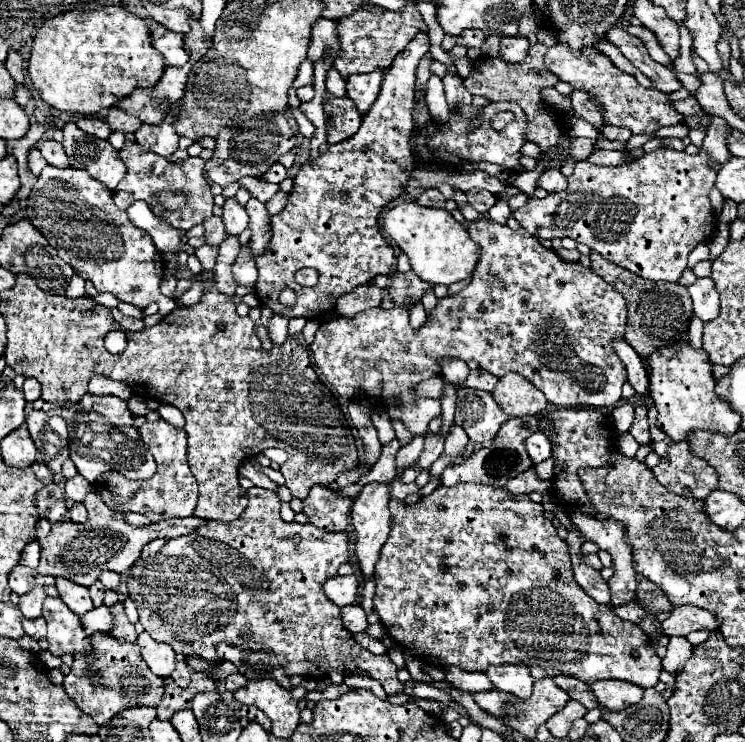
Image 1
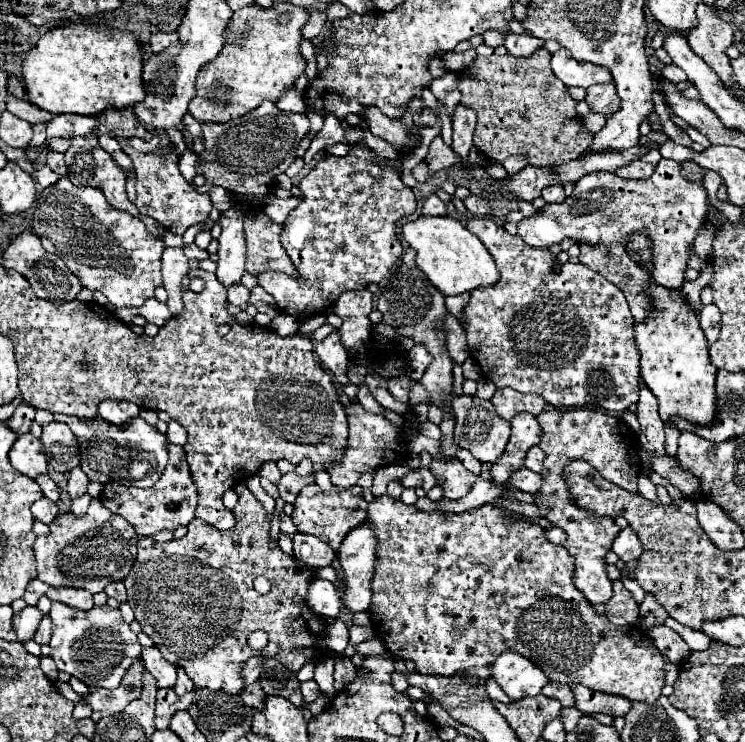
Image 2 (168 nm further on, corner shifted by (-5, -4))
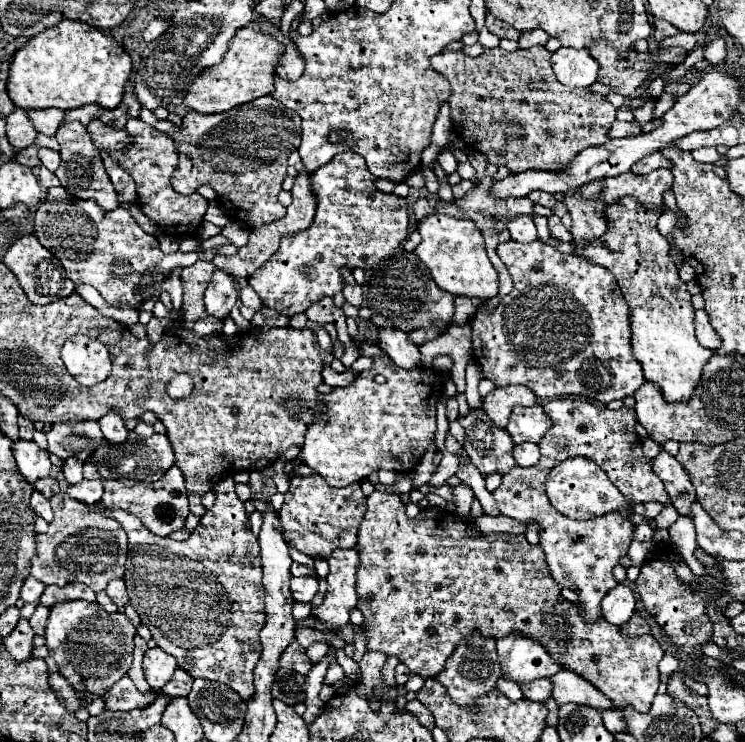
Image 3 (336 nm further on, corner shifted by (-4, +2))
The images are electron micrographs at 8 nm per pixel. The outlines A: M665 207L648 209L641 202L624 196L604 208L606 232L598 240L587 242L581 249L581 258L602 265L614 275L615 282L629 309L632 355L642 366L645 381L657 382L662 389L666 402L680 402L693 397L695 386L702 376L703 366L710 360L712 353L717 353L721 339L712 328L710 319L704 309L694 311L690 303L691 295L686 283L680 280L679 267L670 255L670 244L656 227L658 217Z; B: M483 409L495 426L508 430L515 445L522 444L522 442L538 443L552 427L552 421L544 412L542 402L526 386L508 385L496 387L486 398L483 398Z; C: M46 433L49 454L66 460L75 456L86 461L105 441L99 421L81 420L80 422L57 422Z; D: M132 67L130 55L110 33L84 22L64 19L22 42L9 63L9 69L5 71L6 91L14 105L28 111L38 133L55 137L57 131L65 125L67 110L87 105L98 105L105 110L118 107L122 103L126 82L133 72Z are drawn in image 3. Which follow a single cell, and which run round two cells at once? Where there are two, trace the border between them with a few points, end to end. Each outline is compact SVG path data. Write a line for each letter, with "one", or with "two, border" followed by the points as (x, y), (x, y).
A: two, border (695, 311), (695, 336), (702, 345), (713, 352)
B: two, border (538, 402), (529, 406), (517, 404), (509, 413), (505, 429)
C: one
D: two, border (66, 110), (45, 108), (30, 109), (28, 111)

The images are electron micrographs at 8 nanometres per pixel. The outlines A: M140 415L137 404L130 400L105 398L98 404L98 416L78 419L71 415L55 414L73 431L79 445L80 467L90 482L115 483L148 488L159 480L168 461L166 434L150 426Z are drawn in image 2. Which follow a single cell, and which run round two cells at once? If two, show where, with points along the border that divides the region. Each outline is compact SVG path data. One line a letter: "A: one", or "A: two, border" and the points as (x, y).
A: two, border (98, 415), (112, 423), (118, 424), (124, 423), (131, 417), (138, 416)

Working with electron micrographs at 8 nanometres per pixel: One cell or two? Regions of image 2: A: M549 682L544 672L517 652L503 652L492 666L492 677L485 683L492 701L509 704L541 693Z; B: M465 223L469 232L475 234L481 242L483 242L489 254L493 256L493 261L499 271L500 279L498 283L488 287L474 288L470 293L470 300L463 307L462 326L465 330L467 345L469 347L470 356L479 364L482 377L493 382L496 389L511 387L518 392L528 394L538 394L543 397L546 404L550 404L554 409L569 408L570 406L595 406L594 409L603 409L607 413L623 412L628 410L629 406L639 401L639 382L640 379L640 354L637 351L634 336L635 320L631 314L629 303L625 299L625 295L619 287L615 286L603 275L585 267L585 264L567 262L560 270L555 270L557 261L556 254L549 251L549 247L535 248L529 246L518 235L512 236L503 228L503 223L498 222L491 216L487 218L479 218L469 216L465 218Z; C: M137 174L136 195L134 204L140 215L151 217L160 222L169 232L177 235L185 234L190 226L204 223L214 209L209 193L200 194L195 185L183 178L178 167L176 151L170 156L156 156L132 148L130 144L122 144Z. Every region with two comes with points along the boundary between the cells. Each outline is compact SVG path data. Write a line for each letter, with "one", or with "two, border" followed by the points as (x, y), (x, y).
A: two, border (491, 678), (501, 689), (512, 700)
B: one
C: one

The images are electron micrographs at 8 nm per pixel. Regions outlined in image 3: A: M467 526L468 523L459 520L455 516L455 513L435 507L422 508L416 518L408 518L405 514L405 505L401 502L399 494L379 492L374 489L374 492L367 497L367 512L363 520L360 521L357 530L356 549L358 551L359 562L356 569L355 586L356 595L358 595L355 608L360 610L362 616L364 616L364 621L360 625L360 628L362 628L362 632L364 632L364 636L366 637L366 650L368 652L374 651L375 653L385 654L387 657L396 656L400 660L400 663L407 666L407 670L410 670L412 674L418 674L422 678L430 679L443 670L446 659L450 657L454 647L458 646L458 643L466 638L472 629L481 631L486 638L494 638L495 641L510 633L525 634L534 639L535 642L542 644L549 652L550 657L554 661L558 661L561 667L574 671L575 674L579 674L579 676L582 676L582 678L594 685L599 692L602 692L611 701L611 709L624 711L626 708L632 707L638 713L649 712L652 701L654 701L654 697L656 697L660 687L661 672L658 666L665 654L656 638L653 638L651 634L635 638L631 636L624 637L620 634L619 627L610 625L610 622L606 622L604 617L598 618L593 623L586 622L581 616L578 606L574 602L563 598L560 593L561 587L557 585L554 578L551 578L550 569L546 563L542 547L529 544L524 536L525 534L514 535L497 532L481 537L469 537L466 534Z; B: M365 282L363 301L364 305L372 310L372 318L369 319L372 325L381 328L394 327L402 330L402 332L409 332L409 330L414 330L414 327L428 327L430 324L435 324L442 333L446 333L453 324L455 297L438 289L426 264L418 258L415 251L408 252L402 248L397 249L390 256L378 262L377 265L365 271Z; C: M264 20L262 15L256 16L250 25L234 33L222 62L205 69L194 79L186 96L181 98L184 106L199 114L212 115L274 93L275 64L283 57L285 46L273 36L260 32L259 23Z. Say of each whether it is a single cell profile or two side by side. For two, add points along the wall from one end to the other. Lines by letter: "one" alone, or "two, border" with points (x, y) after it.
A: one
B: one
C: one

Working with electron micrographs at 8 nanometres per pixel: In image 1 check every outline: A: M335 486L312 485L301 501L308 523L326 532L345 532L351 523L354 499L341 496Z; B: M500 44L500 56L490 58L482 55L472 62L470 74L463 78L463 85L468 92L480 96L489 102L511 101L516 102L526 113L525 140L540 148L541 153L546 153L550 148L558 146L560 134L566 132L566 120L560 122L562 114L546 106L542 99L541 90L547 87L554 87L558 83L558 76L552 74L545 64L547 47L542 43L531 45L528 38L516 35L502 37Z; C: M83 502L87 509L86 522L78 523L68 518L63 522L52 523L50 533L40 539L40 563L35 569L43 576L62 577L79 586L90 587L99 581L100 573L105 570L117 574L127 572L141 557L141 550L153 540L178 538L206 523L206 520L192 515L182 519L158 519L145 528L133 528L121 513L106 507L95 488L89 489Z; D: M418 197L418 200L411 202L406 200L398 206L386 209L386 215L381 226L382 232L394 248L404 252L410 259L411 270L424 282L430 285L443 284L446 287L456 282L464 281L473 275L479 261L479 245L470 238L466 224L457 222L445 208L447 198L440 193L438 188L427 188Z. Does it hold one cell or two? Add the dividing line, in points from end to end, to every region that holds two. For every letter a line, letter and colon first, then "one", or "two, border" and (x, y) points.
A: one
B: two, border (530, 44), (525, 57), (520, 61), (510, 62), (500, 56)
C: one
D: two, border (415, 202), (422, 206), (433, 206), (443, 209)

